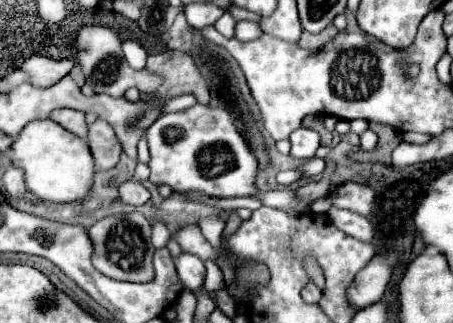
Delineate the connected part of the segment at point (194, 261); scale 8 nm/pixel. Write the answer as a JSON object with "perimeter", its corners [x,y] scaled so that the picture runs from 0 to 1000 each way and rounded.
{"perimeter":[[[400,783],[386,802],[386,833],[391,833],[391,851],[408,895],[417,895],[426,907],[435,895],[444,895],[444,882],[453,870],[453,827],[448,827],[444,802],[435,802],[430,789],[417,789],[417,783]]]}

